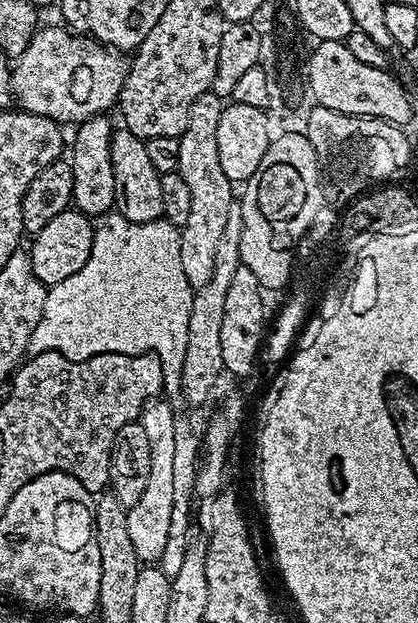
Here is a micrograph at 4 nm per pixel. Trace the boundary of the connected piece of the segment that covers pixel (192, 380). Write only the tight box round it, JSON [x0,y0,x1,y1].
[181,204,243,406]

